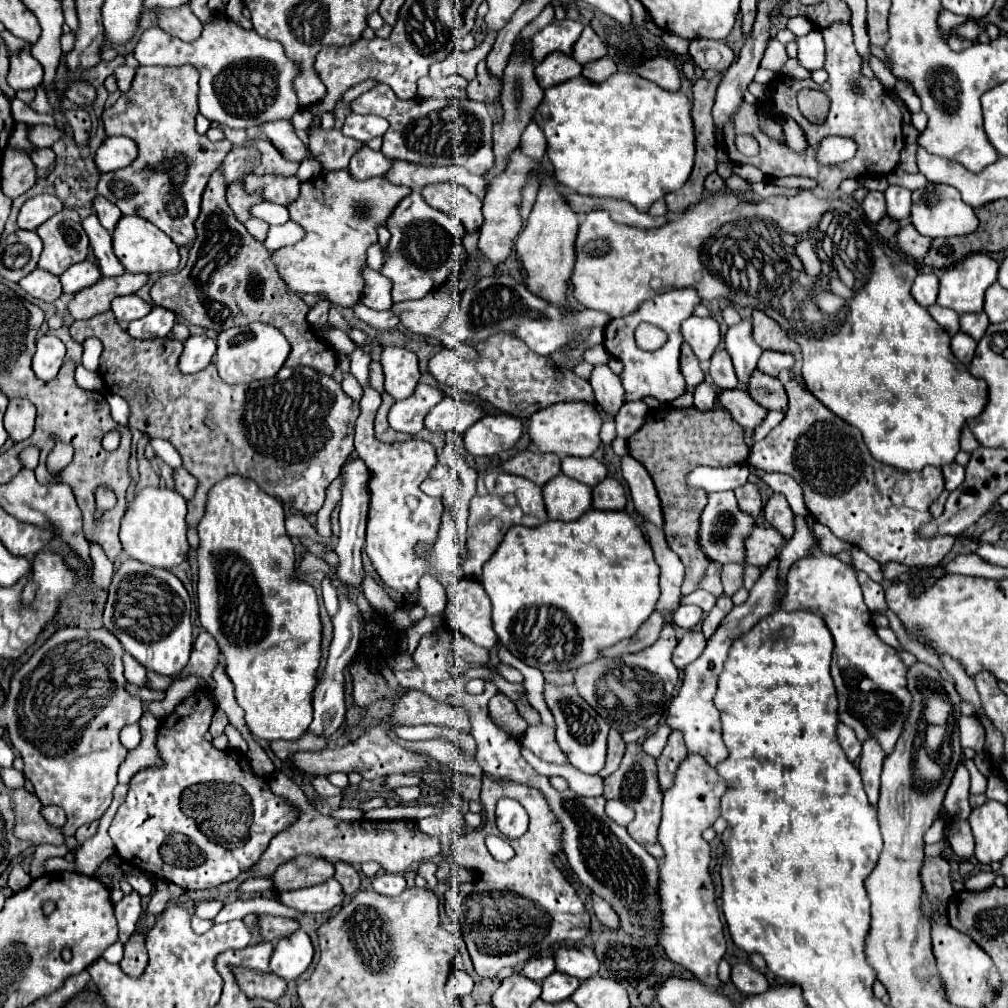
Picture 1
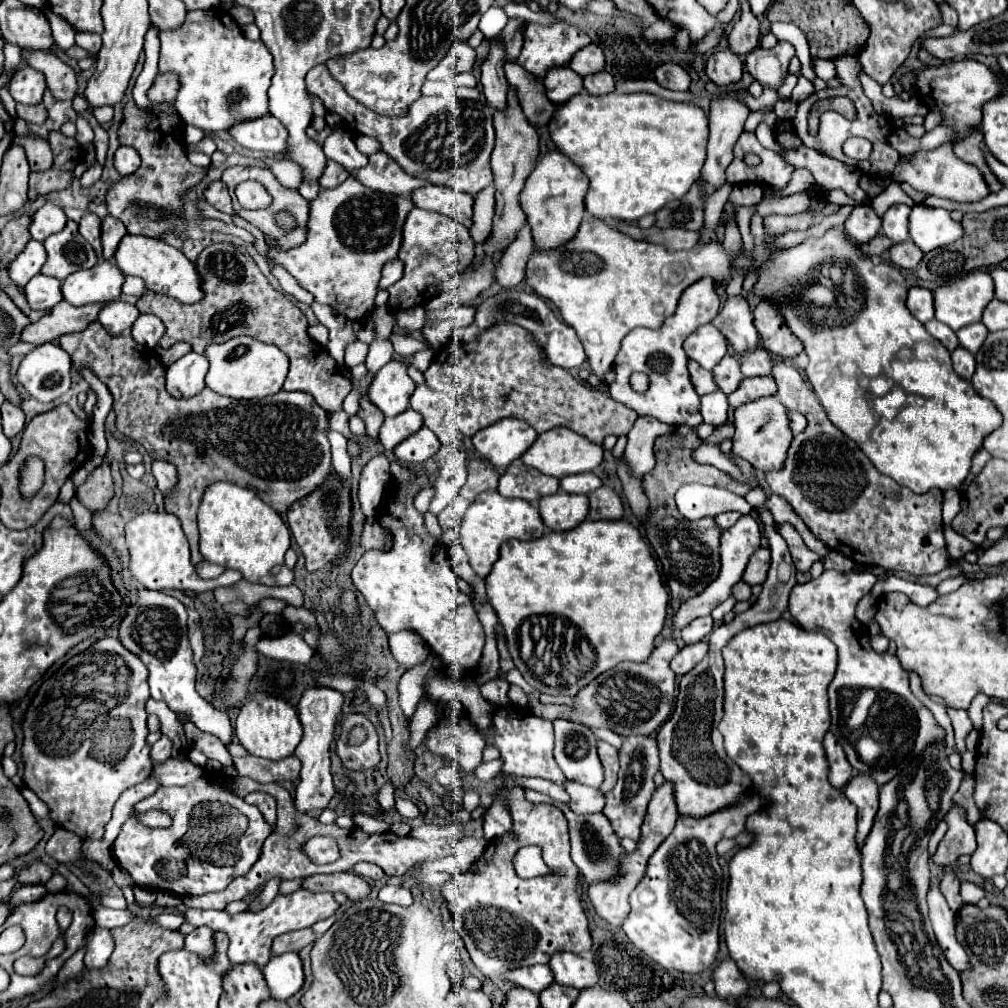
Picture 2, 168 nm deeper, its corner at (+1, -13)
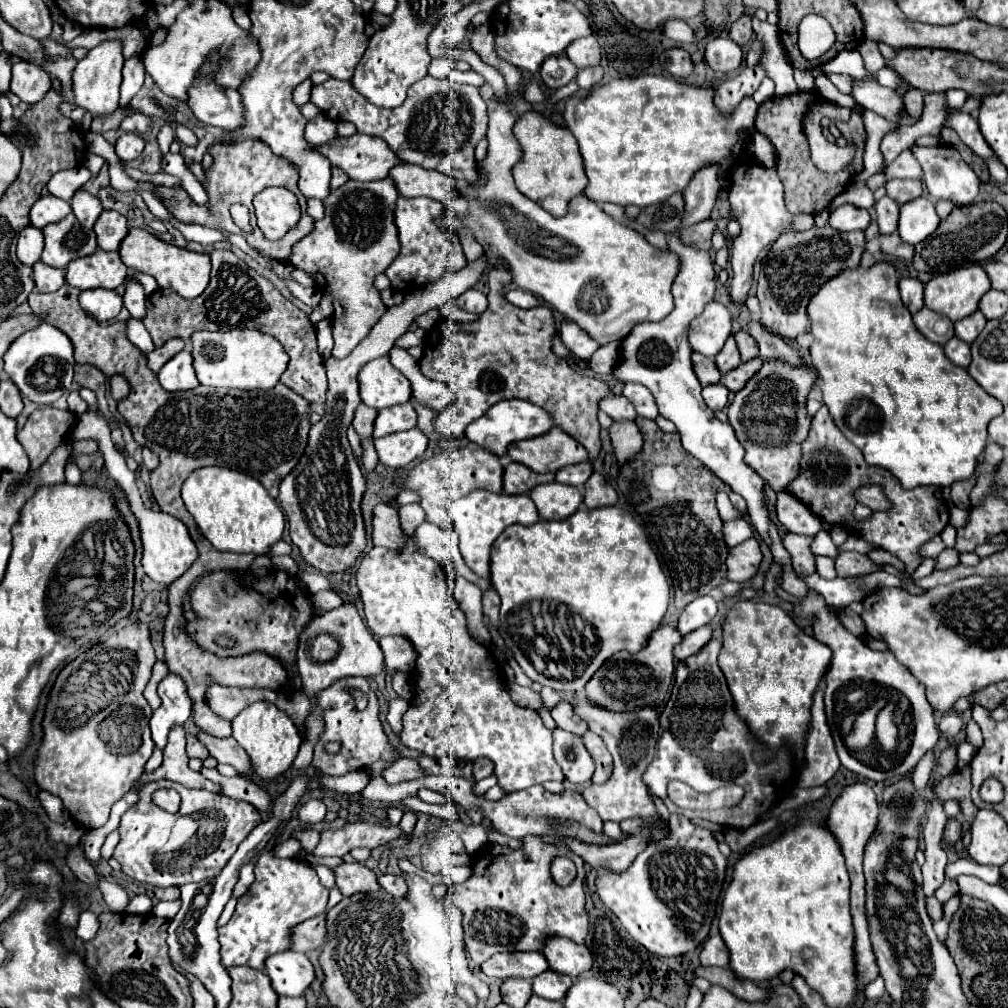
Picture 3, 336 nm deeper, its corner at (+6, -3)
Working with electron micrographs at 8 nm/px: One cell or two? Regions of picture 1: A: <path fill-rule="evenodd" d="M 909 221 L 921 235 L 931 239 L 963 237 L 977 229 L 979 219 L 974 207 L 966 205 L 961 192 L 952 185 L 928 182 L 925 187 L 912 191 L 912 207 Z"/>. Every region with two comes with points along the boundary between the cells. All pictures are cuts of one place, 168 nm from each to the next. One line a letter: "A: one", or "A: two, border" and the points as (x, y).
A: one

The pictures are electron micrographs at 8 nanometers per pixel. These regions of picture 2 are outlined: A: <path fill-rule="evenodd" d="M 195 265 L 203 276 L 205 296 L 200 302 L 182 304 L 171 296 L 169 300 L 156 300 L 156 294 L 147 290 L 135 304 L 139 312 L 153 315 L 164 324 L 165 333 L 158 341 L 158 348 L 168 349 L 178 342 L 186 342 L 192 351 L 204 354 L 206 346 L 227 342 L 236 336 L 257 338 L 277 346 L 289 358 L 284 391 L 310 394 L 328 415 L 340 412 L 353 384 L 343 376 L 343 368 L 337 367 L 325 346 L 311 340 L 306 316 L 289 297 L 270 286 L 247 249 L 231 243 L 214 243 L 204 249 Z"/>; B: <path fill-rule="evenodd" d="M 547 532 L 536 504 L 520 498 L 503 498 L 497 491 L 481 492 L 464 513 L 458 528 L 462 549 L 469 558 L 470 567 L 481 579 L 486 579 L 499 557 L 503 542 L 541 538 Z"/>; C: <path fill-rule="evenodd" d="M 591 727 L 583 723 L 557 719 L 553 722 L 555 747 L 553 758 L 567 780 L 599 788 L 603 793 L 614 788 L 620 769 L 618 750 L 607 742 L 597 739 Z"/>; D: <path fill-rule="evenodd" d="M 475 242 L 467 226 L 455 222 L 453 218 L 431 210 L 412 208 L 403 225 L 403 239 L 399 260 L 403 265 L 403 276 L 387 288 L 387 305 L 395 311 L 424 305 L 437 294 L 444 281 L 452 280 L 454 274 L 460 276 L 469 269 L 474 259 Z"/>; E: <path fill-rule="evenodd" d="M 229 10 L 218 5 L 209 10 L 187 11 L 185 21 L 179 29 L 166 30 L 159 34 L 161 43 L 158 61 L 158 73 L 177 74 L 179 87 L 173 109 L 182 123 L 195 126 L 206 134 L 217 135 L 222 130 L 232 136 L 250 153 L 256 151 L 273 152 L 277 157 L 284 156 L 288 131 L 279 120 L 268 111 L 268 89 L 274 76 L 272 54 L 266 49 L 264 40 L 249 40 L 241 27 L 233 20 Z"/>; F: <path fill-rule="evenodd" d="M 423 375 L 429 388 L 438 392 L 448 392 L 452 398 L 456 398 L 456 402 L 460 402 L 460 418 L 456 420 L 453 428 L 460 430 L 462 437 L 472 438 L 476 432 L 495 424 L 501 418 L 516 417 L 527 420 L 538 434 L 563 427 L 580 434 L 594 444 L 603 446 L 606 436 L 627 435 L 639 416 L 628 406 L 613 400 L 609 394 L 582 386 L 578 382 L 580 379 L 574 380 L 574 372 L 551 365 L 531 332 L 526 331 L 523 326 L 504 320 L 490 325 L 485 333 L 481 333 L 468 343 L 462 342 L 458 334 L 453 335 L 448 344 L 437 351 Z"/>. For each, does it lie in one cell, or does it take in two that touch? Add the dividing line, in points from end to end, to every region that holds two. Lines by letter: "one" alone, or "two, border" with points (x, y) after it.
A: one
B: one
C: two, border (599, 740), (596, 743), (596, 752), (603, 771), (603, 779), (599, 787)
D: one
E: two, border (269, 113), (238, 121), (225, 131)
F: one

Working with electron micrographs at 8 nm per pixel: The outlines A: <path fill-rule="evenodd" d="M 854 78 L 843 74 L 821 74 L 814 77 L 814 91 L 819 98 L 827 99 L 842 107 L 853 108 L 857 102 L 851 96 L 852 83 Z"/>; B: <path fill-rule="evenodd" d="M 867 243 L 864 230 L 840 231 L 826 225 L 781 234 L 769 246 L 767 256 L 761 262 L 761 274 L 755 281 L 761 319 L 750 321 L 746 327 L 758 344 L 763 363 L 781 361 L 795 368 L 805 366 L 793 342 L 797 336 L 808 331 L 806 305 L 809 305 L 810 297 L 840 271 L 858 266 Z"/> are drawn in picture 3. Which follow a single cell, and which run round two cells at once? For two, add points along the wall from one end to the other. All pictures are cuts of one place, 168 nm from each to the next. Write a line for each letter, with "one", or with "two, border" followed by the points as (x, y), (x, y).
A: two, border (827, 75), (826, 77), (840, 91), (849, 94)
B: two, border (759, 323), (776, 334), (792, 343)

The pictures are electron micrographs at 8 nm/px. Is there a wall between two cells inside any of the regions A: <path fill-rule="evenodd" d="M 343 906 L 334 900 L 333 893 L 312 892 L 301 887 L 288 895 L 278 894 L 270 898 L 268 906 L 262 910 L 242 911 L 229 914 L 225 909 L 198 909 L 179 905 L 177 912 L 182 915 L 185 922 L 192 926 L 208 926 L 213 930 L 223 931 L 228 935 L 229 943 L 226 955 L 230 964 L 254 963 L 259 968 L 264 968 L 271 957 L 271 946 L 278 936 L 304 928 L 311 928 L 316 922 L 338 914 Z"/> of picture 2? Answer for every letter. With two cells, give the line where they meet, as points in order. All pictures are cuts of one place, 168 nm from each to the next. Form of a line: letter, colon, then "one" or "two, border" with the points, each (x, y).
A: one

